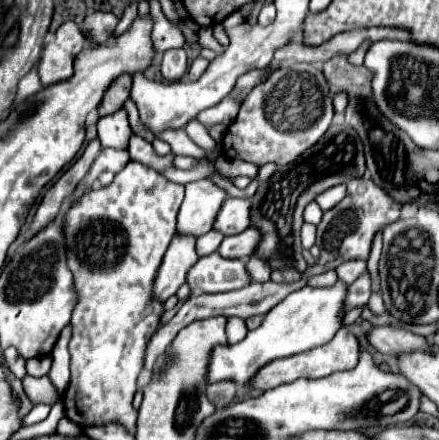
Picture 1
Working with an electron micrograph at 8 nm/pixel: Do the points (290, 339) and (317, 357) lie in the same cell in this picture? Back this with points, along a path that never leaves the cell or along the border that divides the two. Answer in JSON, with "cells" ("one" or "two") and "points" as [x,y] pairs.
{"cells":"two","points":[[248,389],[249,385],[255,381],[256,374],[264,366],[280,358],[289,358],[312,348],[323,346],[336,335],[336,332],[343,325]]}

